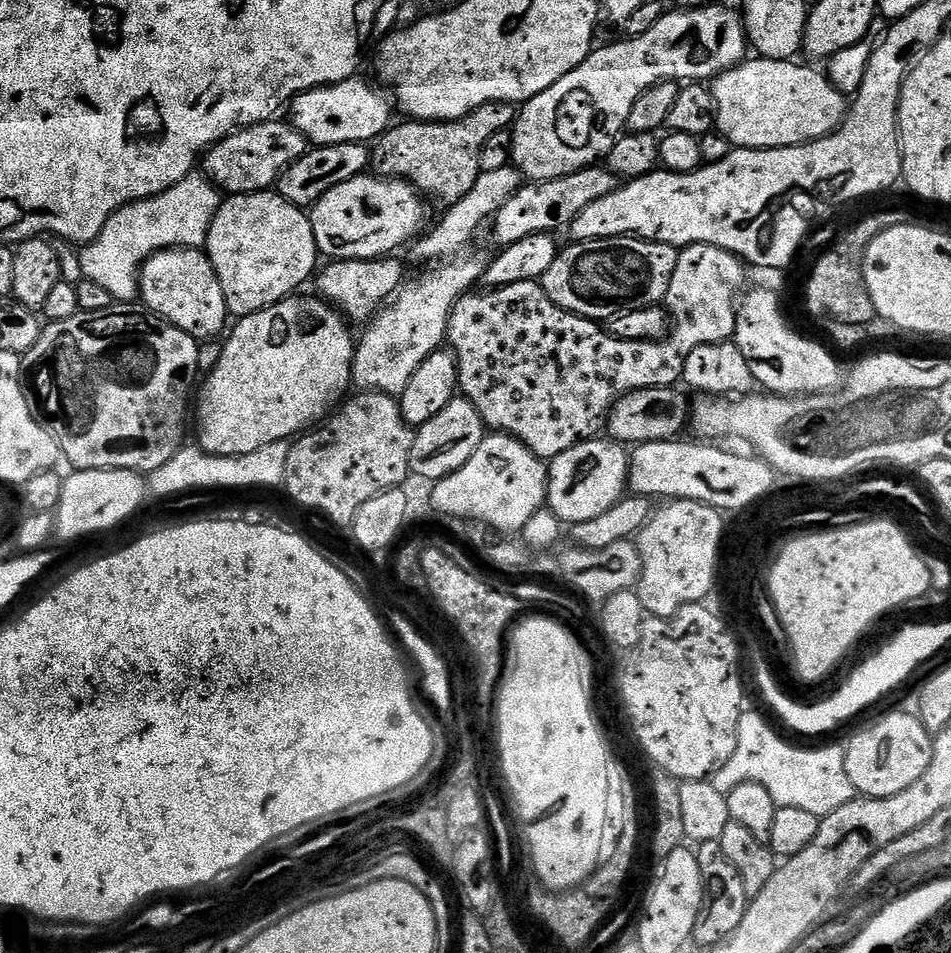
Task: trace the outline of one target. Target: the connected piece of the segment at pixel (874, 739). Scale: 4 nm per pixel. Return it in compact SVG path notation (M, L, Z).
M892 712L877 724L864 728L844 748L846 774L854 782L861 797L890 798L890 794L902 794L906 786L914 786L926 766L932 761L933 733L926 731L919 715L908 712Z

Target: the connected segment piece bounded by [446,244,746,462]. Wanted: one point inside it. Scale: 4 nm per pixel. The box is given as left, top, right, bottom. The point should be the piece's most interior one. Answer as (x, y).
(533, 370)

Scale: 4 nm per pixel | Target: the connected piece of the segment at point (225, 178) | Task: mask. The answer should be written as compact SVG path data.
M273 118L231 132L212 145L202 157L202 171L224 194L241 196L251 192L267 192L279 181L282 173L308 151L309 140L291 122L284 121L283 124L280 118Z

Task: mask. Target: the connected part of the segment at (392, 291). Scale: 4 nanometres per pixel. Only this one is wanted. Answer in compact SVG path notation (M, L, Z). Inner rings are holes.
M396 258L333 260L325 265L325 268L323 265L319 269L318 275L315 277L314 285L316 284L317 288L315 291L318 293L319 299L328 301L352 322L371 320L385 303L400 291L406 280L404 268L396 261Z

